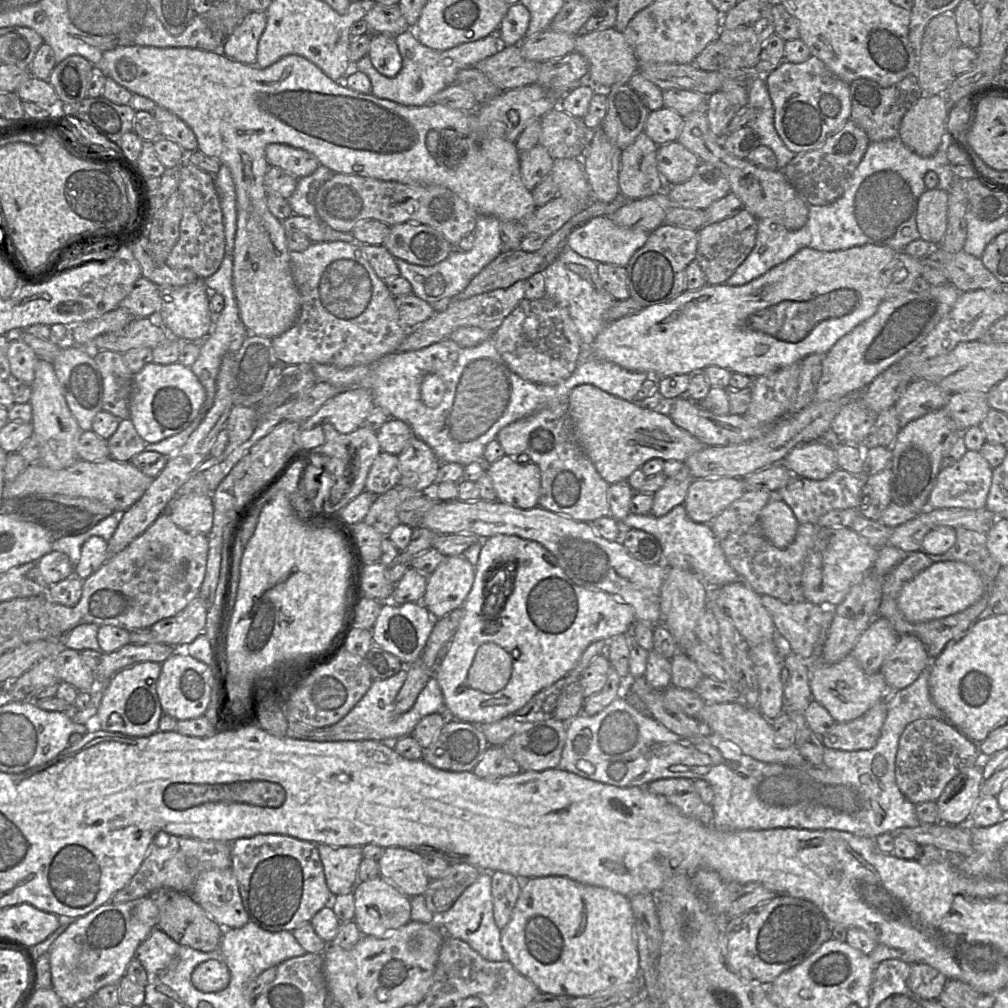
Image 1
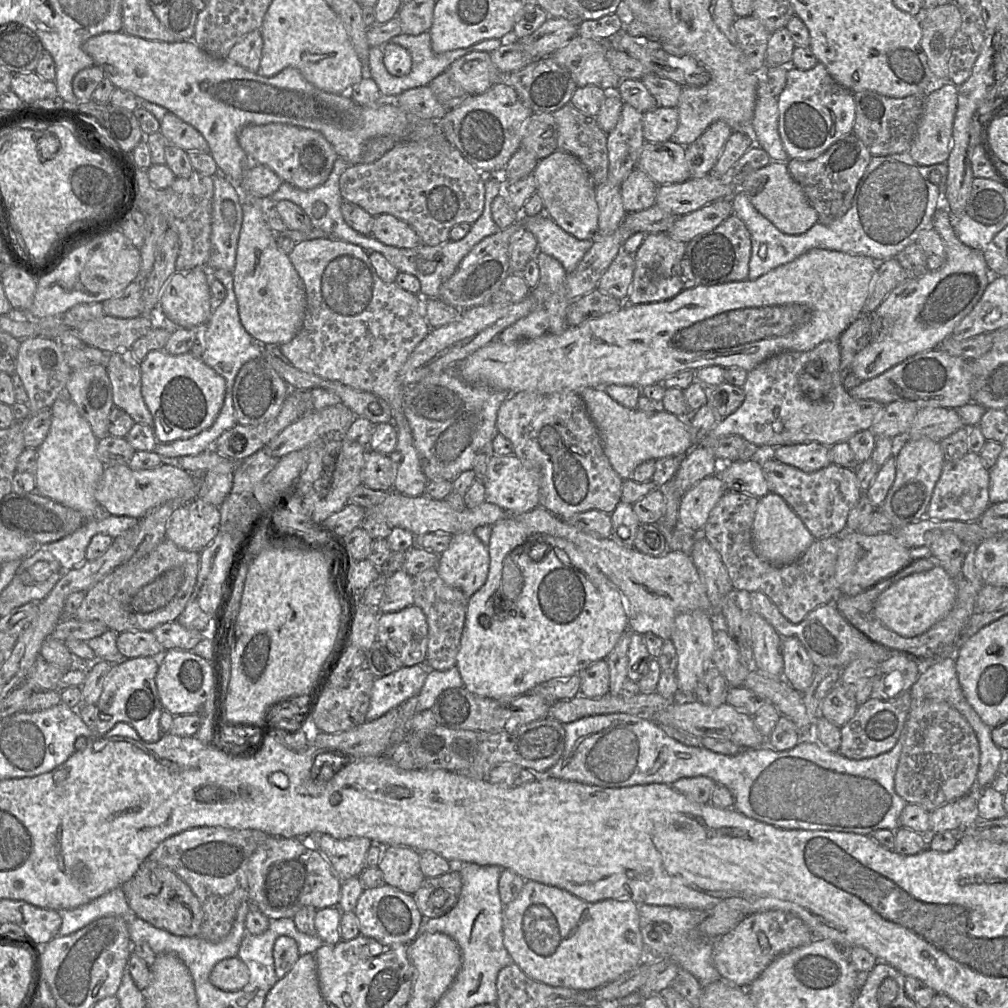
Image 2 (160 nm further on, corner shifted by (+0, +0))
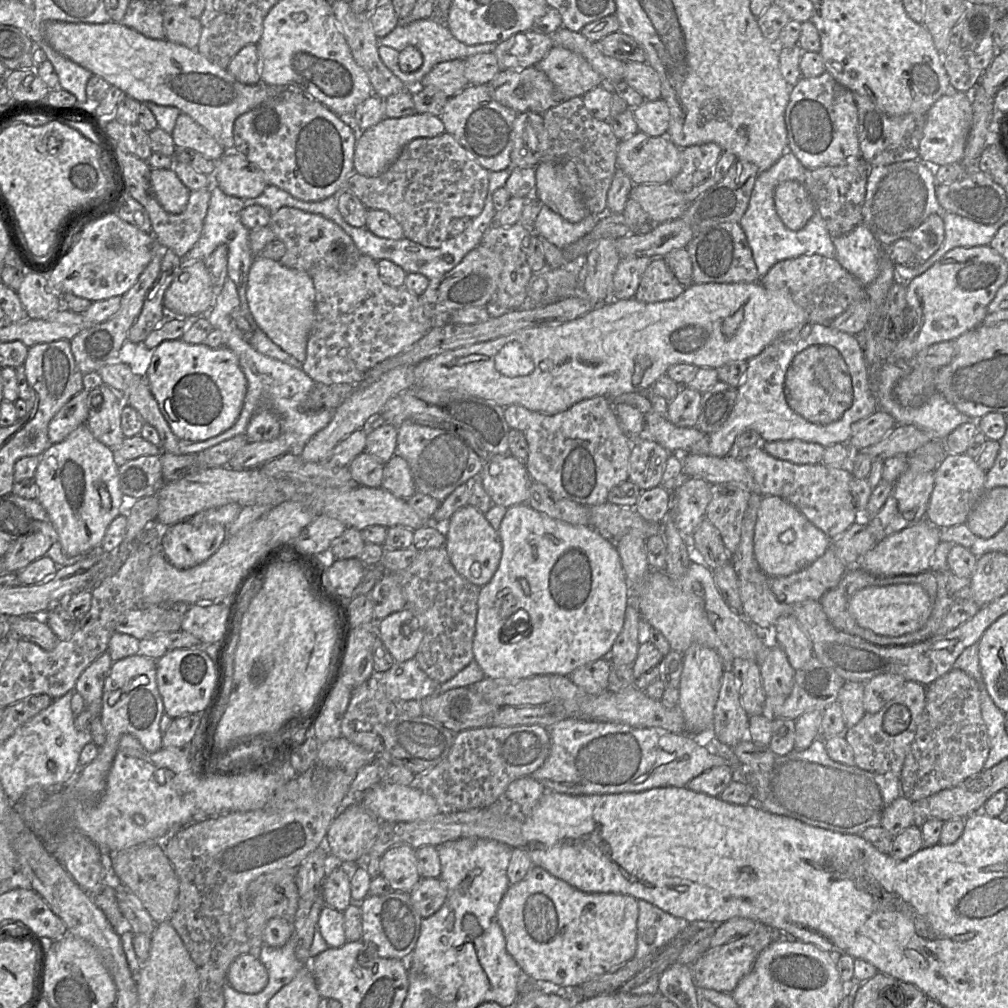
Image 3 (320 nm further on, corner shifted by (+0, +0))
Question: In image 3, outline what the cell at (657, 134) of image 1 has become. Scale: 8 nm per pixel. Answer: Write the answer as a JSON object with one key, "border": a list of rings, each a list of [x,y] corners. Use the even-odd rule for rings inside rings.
{"border":[[[663,99],[645,101],[632,110],[638,131],[652,137],[667,135],[670,111]]]}

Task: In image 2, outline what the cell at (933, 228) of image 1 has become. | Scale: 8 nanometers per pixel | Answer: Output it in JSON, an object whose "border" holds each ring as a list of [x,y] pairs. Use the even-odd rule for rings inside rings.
{"border":[[[941,192],[937,210],[933,216],[932,227],[944,243],[945,263],[938,270],[928,271],[921,277],[907,278],[892,290],[871,314],[867,314],[871,315],[871,340],[865,348],[856,354],[852,362],[852,373],[862,381],[881,375],[917,353],[937,348],[943,340],[950,336],[962,319],[972,311],[991,281],[991,271],[983,253],[966,246],[958,239],[953,228],[953,217],[944,207]]]}

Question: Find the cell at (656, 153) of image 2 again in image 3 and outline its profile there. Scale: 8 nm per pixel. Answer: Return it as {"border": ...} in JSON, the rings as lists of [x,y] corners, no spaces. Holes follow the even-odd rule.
{"border":[[[637,131],[619,142],[616,166],[634,185],[670,183],[681,170],[680,150],[667,136],[652,137]]]}

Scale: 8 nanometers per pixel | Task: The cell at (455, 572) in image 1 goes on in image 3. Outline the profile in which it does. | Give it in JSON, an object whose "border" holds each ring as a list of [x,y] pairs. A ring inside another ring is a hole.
{"border":[[[465,505],[456,510],[444,527],[445,548],[455,570],[472,584],[483,587],[496,572],[501,554],[502,543],[496,531],[485,515],[472,505]]]}

